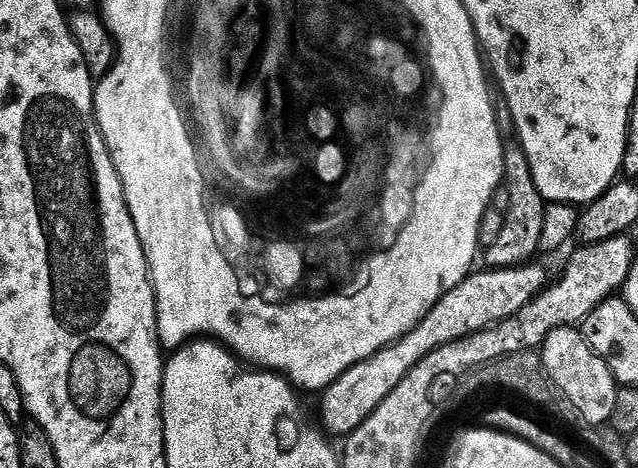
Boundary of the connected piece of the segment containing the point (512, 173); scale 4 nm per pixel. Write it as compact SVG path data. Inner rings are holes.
M516 140L504 142L505 154L503 155L503 194L505 193L505 222L497 233L497 238L489 245L489 250L484 250L483 261L490 269L516 269L534 260L533 257L541 249L543 233L543 219L545 218L545 196L535 187L535 179L531 175L531 163L527 155L521 150Z

